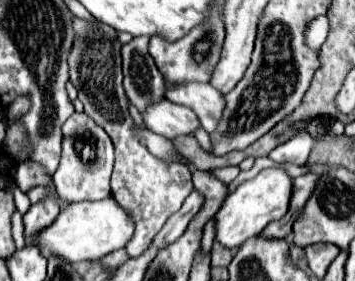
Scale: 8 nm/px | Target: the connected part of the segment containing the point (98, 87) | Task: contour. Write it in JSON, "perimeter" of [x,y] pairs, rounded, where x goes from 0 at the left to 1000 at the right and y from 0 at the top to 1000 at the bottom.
{"perimeter":[[[206,64],[206,107],[211,107],[211,142],[206,142],[206,171],[194,185],[194,270],[200,270],[200,299],[223,320],[223,356],[234,363],[239,406],[256,413],[285,456],[296,456],[296,470],[307,477],[307,491],[318,498],[324,520],[324,598],[318,598],[318,626],[313,626],[313,676],[318,676],[318,705],[358,740],[358,754],[369,754],[375,783],[380,783],[380,840],[369,847],[369,861],[358,868],[358,904],[363,911],[392,911],[392,897],[414,890],[414,868],[425,861],[425,847],[448,826],[448,811],[465,797],[465,783],[493,762],[493,747],[510,740],[515,712],[527,705],[527,690],[544,676],[544,648],[538,648],[538,605],[521,584],[470,584],[448,562],[437,562],[408,512],[397,505],[397,484],[380,470],[380,434],[363,406],[363,356],[352,342],[346,320],[346,256],[341,256],[341,149],[330,135],[324,100],[268,71],[268,78],[245,78],[228,64]]]}

